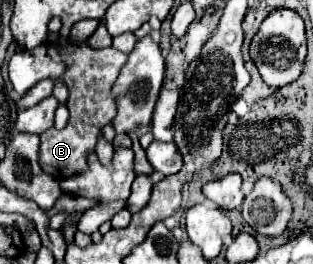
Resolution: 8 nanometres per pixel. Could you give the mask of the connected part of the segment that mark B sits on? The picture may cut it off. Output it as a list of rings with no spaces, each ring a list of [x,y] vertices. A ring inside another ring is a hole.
[[[74,40],[62,44],[62,54],[64,60],[68,62],[68,70],[64,72],[62,78],[70,90],[70,98],[66,104],[70,110],[70,120],[62,130],[50,128],[40,134],[40,166],[46,174],[54,178],[68,178],[88,168],[88,156],[96,148],[100,130],[116,114],[116,102],[114,96],[110,94],[110,88],[116,82],[120,68],[128,60],[128,54],[116,50],[114,46],[96,50],[90,48],[86,42],[74,42]]]

